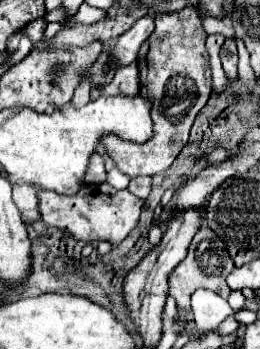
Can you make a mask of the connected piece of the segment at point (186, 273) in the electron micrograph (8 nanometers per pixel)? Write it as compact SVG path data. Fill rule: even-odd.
M202 223L202 227L198 229L198 233L194 235L190 247L188 247L188 255L182 259L182 263L176 265L176 269L172 271L170 275L170 283L168 283L168 293L176 299L178 307L180 307L180 315L178 319L182 319L190 309L190 295L196 291L196 289L210 289L210 291L216 291L220 297L228 299L230 295L230 287L226 283L226 277L228 273L234 269L234 261L230 259L224 243L220 241L220 237L216 237L216 233L206 225Z

